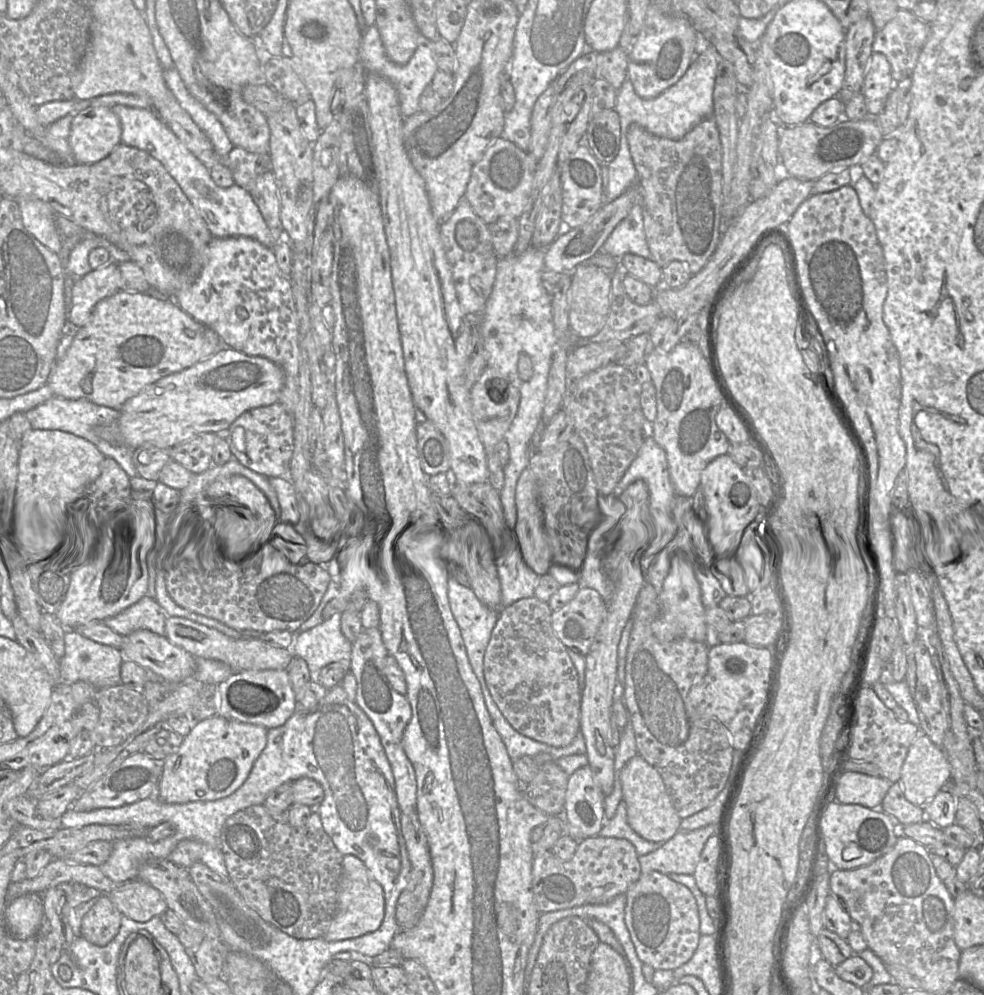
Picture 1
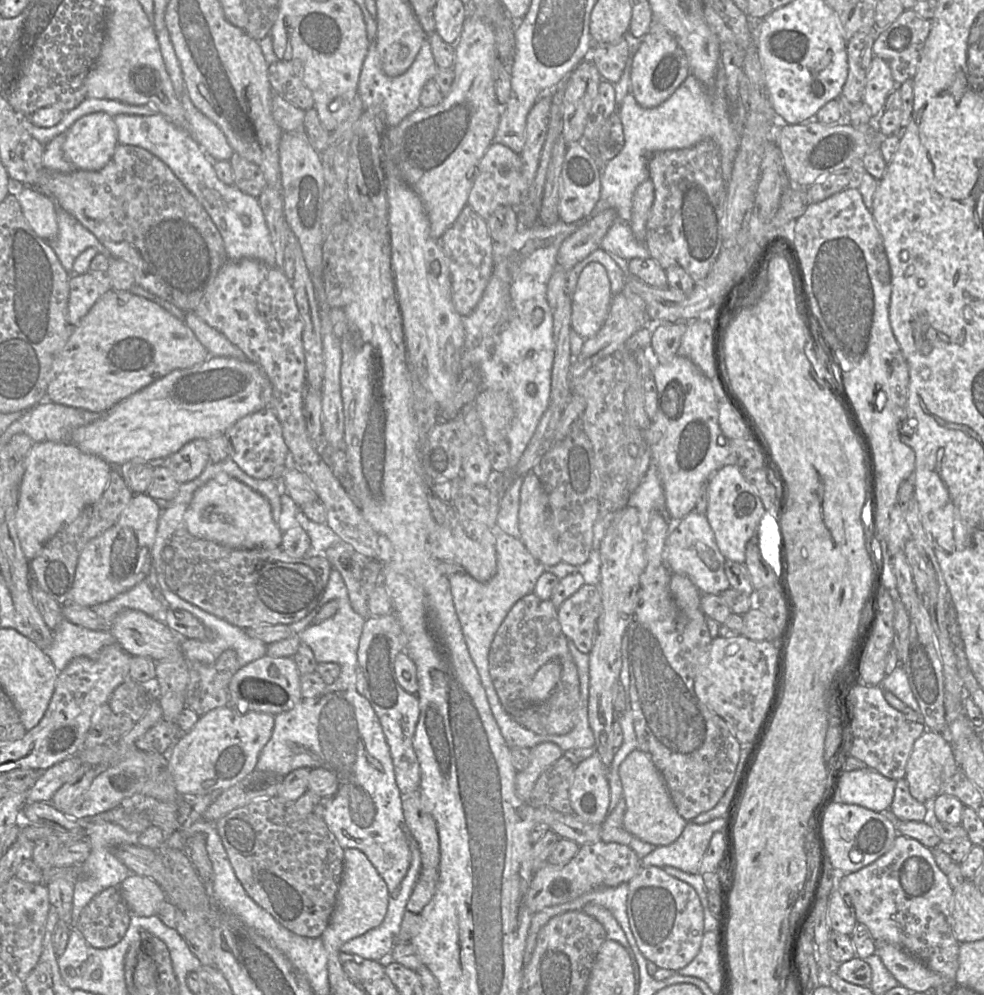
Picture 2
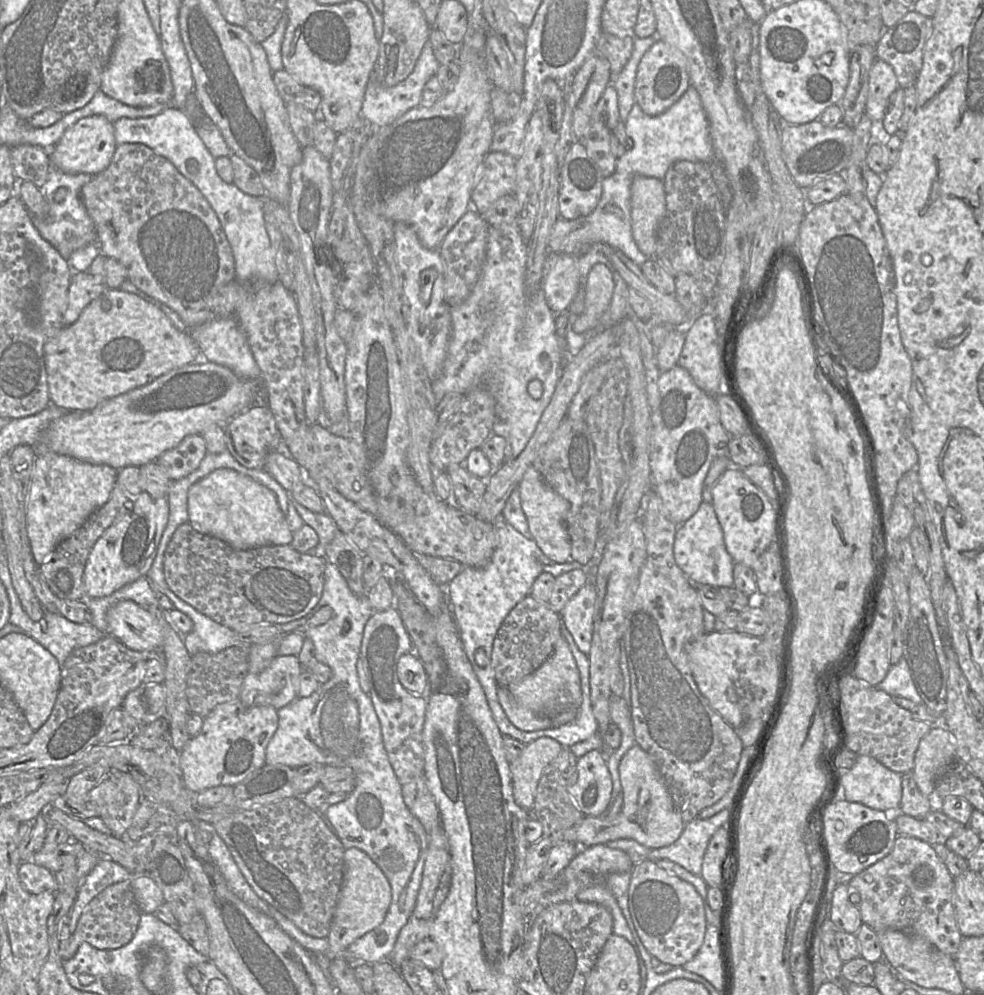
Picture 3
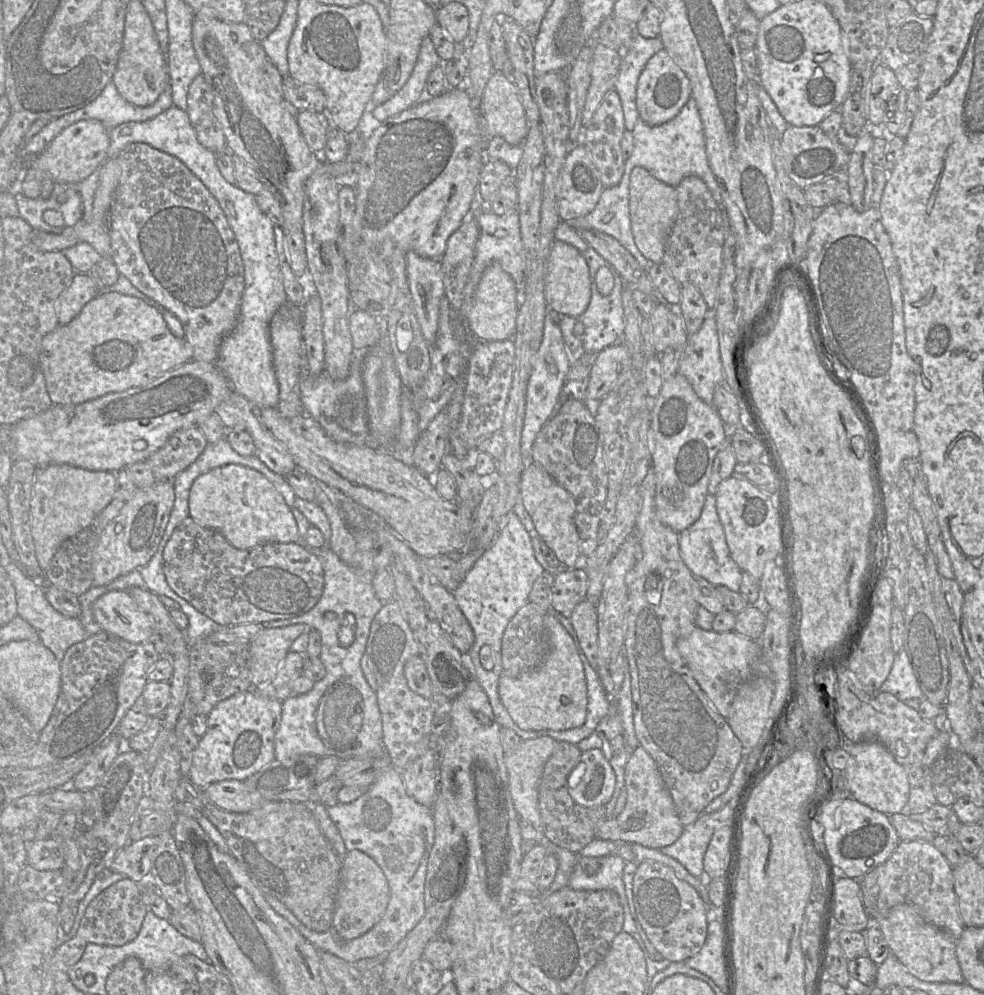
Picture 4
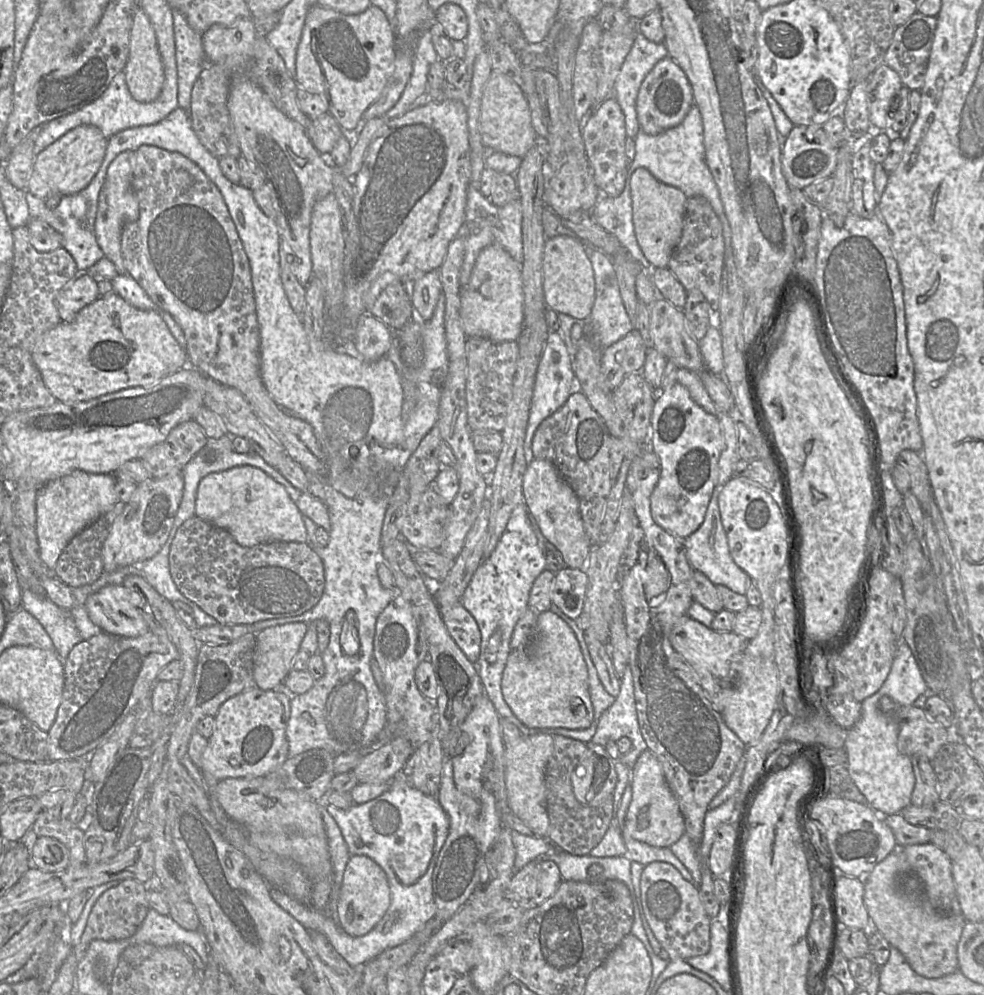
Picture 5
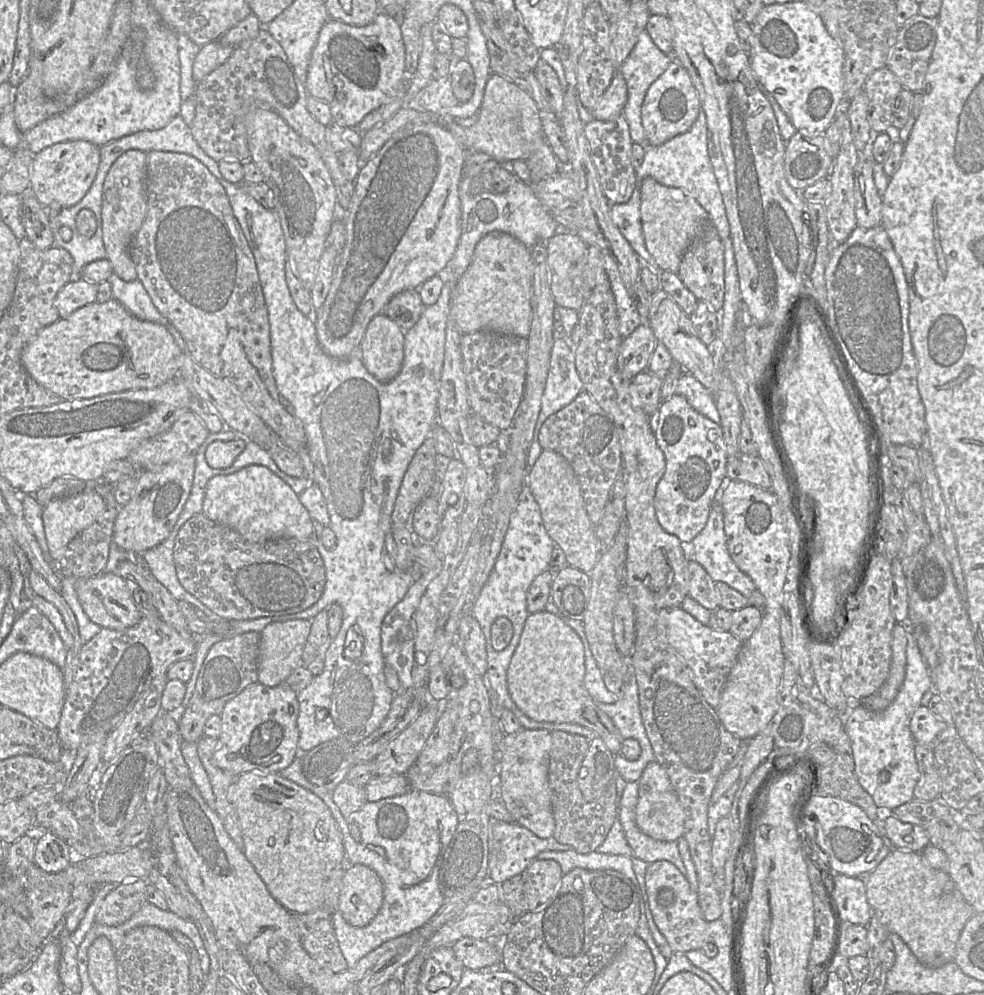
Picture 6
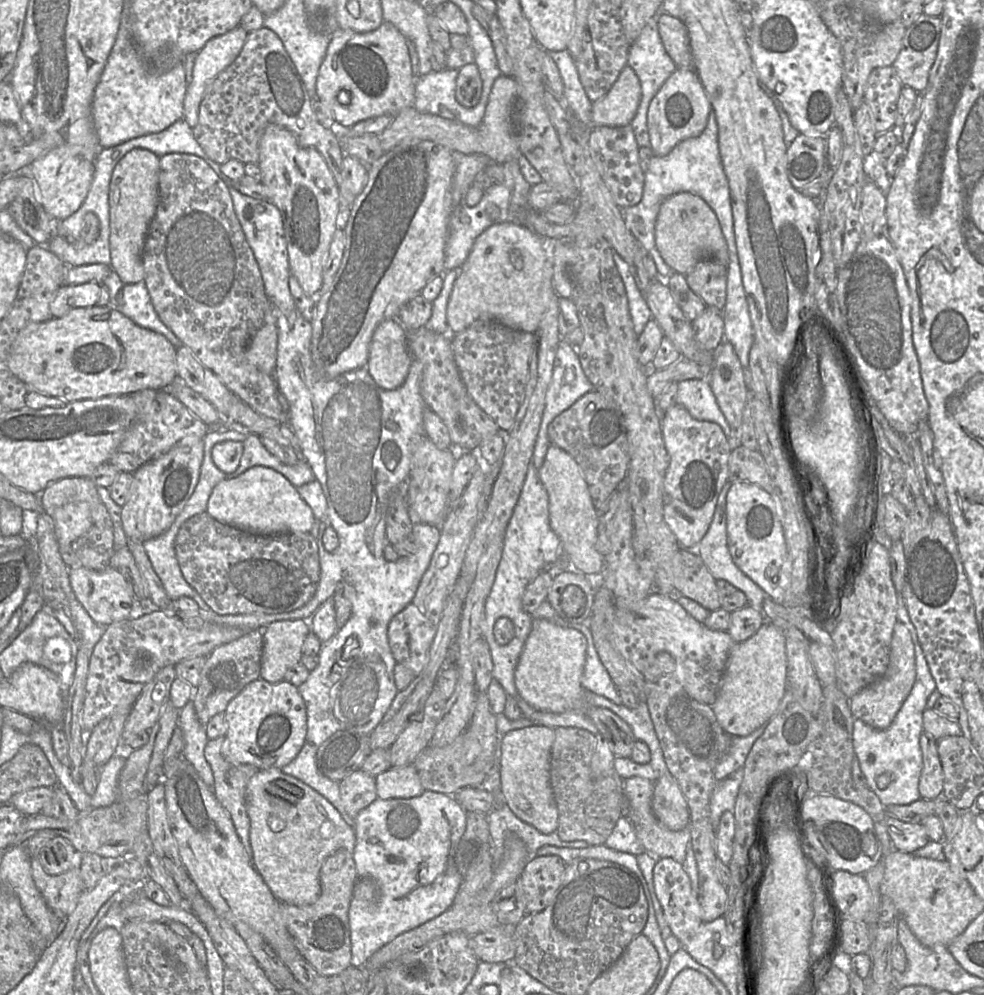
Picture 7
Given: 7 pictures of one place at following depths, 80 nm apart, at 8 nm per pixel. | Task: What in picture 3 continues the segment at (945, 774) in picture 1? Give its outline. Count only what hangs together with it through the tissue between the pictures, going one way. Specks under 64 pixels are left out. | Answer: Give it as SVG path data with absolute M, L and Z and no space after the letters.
M931 728L920 740L912 769L914 780L920 792L931 795L942 770L956 759L955 736L943 728Z

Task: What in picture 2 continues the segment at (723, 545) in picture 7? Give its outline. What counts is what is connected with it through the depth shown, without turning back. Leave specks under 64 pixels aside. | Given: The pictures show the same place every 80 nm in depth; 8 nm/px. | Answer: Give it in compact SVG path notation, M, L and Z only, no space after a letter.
M690 512L681 520L668 521L669 534L663 550L663 561L672 574L686 575L701 594L719 595L731 588L725 575L726 558L720 552L714 532L704 514Z

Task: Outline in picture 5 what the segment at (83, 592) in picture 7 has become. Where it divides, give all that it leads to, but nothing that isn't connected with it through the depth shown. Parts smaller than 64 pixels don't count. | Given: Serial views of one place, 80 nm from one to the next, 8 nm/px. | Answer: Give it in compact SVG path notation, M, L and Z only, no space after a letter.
M123 584L109 585L90 594L86 599L85 608L90 620L108 634L136 638L149 631L147 622L132 603L132 596Z

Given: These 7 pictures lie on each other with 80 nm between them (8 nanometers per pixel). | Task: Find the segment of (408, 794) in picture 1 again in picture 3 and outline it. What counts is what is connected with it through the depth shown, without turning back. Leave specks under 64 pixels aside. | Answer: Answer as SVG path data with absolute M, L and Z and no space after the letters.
M395 606L375 612L366 623L359 658L367 675L367 694L380 722L384 747L401 786L423 773L424 769L422 731L427 699L424 695L412 694L406 690L397 675L400 657L412 649L412 640Z

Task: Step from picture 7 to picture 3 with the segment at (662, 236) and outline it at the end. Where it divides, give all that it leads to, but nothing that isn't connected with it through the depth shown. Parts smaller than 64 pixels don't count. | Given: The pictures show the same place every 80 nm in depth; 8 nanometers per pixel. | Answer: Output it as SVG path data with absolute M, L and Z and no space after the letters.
M634 176L630 187L631 230L638 249L649 258L656 252L656 232L666 212L663 180Z

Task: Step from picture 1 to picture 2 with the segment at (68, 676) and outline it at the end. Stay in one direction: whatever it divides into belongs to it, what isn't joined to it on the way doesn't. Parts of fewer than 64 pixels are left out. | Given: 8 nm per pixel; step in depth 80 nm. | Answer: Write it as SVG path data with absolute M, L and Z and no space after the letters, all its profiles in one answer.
M63 619L53 632L51 645L43 651L61 672L75 657L96 657L100 650L116 643L109 630L94 631Z

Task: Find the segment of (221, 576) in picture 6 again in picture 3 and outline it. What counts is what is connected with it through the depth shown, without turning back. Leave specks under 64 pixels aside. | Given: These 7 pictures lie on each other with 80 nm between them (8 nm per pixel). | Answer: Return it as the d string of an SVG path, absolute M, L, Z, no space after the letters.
M185 523L176 529L168 543L163 567L166 583L175 595L215 622L241 632L262 624L286 624L309 615L322 597L326 564L325 557L300 553L291 545L237 550Z

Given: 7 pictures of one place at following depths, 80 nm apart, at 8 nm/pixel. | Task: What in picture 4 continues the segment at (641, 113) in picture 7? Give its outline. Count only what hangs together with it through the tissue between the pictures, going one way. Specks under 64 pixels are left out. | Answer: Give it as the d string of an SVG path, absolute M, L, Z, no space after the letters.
M635 33L628 51L620 54L622 62L614 83L614 90L621 102L625 129L629 132L640 119L636 107L636 87L639 76L649 59L662 49L664 45L659 37L644 38Z

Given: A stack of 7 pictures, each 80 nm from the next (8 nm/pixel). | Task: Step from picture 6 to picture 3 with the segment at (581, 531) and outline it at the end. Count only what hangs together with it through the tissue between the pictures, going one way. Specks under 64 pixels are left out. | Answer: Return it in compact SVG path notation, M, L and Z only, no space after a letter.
M533 466L525 472L518 489L529 530L539 549L553 562L569 562L571 560L571 542L566 529L566 516L570 503L555 492Z

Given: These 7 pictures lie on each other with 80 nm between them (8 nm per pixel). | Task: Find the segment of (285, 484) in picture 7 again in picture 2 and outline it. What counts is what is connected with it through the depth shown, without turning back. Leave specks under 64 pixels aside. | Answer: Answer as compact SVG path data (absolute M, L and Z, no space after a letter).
M234 478L226 483L213 479L199 487L184 514L183 526L197 538L231 549L275 549L280 546L284 534L273 519L269 502Z

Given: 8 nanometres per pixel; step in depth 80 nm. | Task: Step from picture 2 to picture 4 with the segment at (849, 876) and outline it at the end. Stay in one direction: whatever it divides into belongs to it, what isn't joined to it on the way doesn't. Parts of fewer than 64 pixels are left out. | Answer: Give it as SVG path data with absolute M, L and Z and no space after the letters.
M899 841L891 856L861 879L859 879L863 893L863 904L871 919L878 919L886 915L892 908L901 905L912 905L921 914L924 920L946 933L957 942L963 931L964 924L958 910L957 896L954 890L953 868L945 856L930 842Z

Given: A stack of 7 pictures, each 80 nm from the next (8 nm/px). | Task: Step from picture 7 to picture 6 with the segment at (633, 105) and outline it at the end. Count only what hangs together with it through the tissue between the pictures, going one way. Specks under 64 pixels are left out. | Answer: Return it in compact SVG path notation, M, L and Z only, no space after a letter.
M617 72L592 111L594 119L609 121L623 113L627 101L627 85L622 75Z

